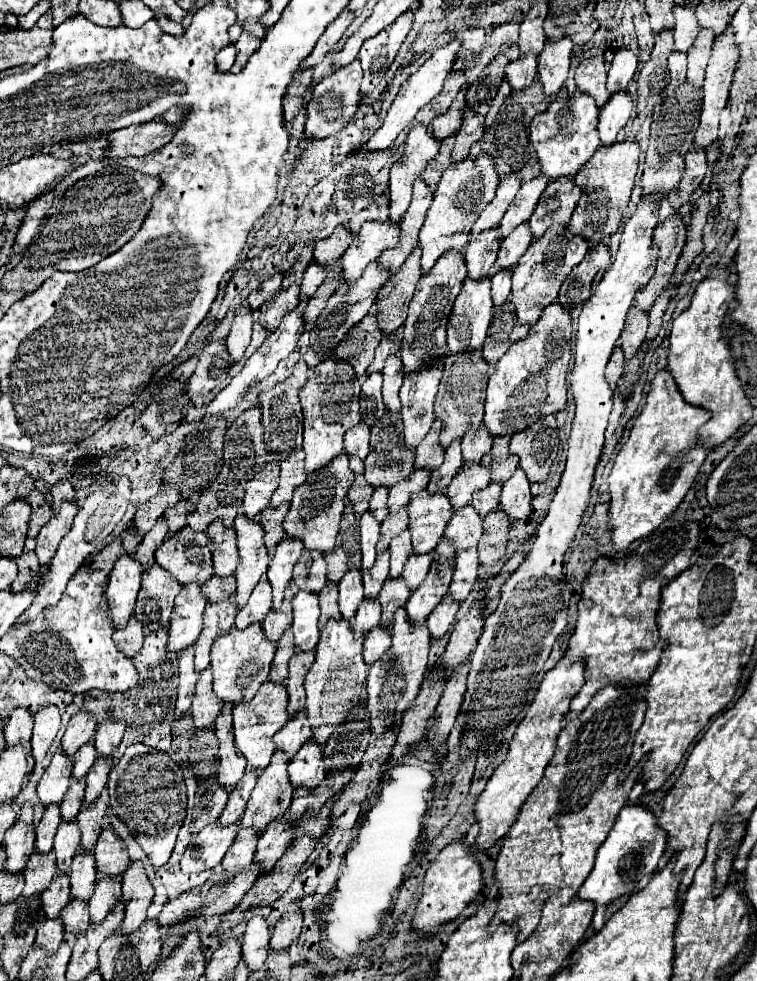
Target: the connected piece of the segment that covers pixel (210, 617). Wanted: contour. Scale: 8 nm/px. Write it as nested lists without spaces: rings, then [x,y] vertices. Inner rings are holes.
[[[234,600],[218,602],[218,604],[208,604],[204,610],[204,630],[200,638],[194,644],[196,652],[196,672],[202,674],[210,666],[210,646],[216,640],[216,636],[224,630],[230,630],[234,624],[236,616],[236,604]]]

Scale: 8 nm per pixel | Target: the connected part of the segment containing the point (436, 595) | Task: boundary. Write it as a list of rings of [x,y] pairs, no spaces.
[[[440,542],[434,550],[434,562],[426,580],[412,592],[406,614],[412,626],[424,624],[430,612],[442,602],[448,592],[448,584],[452,580],[452,566],[454,566],[454,550],[448,542]]]

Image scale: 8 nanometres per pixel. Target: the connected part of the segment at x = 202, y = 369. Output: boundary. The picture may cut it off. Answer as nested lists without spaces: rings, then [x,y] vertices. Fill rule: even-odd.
[[[212,342],[204,348],[196,372],[188,380],[188,396],[194,406],[202,408],[208,400],[208,394],[226,380],[230,368],[230,356],[222,342]]]

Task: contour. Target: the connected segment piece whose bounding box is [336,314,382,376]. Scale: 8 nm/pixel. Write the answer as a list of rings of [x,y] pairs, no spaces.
[[[368,314],[342,338],[342,342],[336,348],[336,358],[344,358],[356,370],[356,374],[362,376],[374,360],[374,350],[380,344],[380,340],[382,332],[376,324],[376,316]]]

